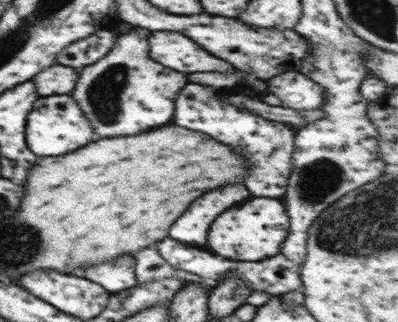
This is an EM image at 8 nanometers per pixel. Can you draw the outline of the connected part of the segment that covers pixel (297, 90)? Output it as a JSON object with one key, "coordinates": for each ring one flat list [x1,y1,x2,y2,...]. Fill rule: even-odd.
{"coordinates":[[299,71,274,76,266,83,269,92,293,110,315,110,325,102,324,87,309,80,308,76,300,74]]}

